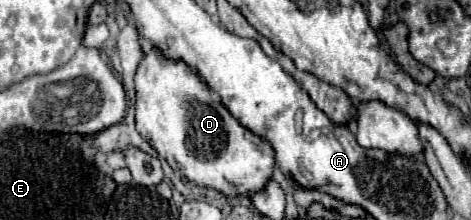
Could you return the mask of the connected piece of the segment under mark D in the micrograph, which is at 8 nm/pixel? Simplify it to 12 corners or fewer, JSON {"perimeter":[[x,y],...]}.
{"perimeter":[[139,63],[137,131],[191,183],[269,183],[273,147],[185,63]]}

